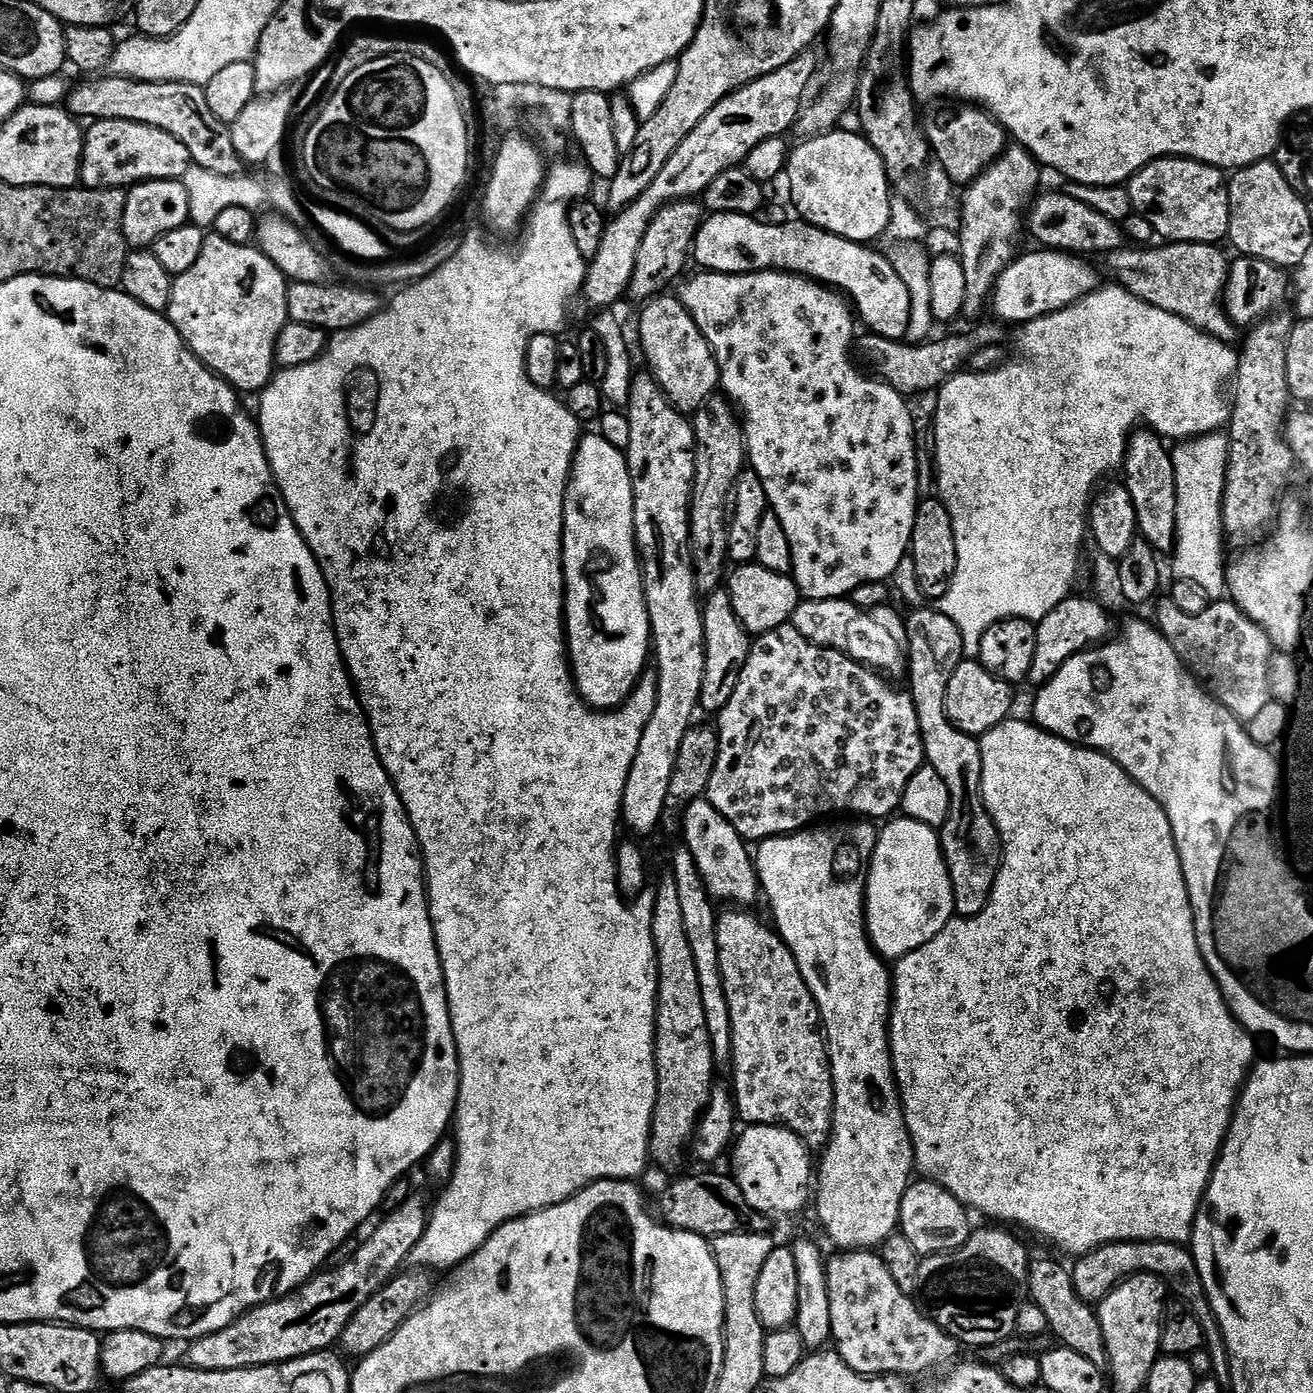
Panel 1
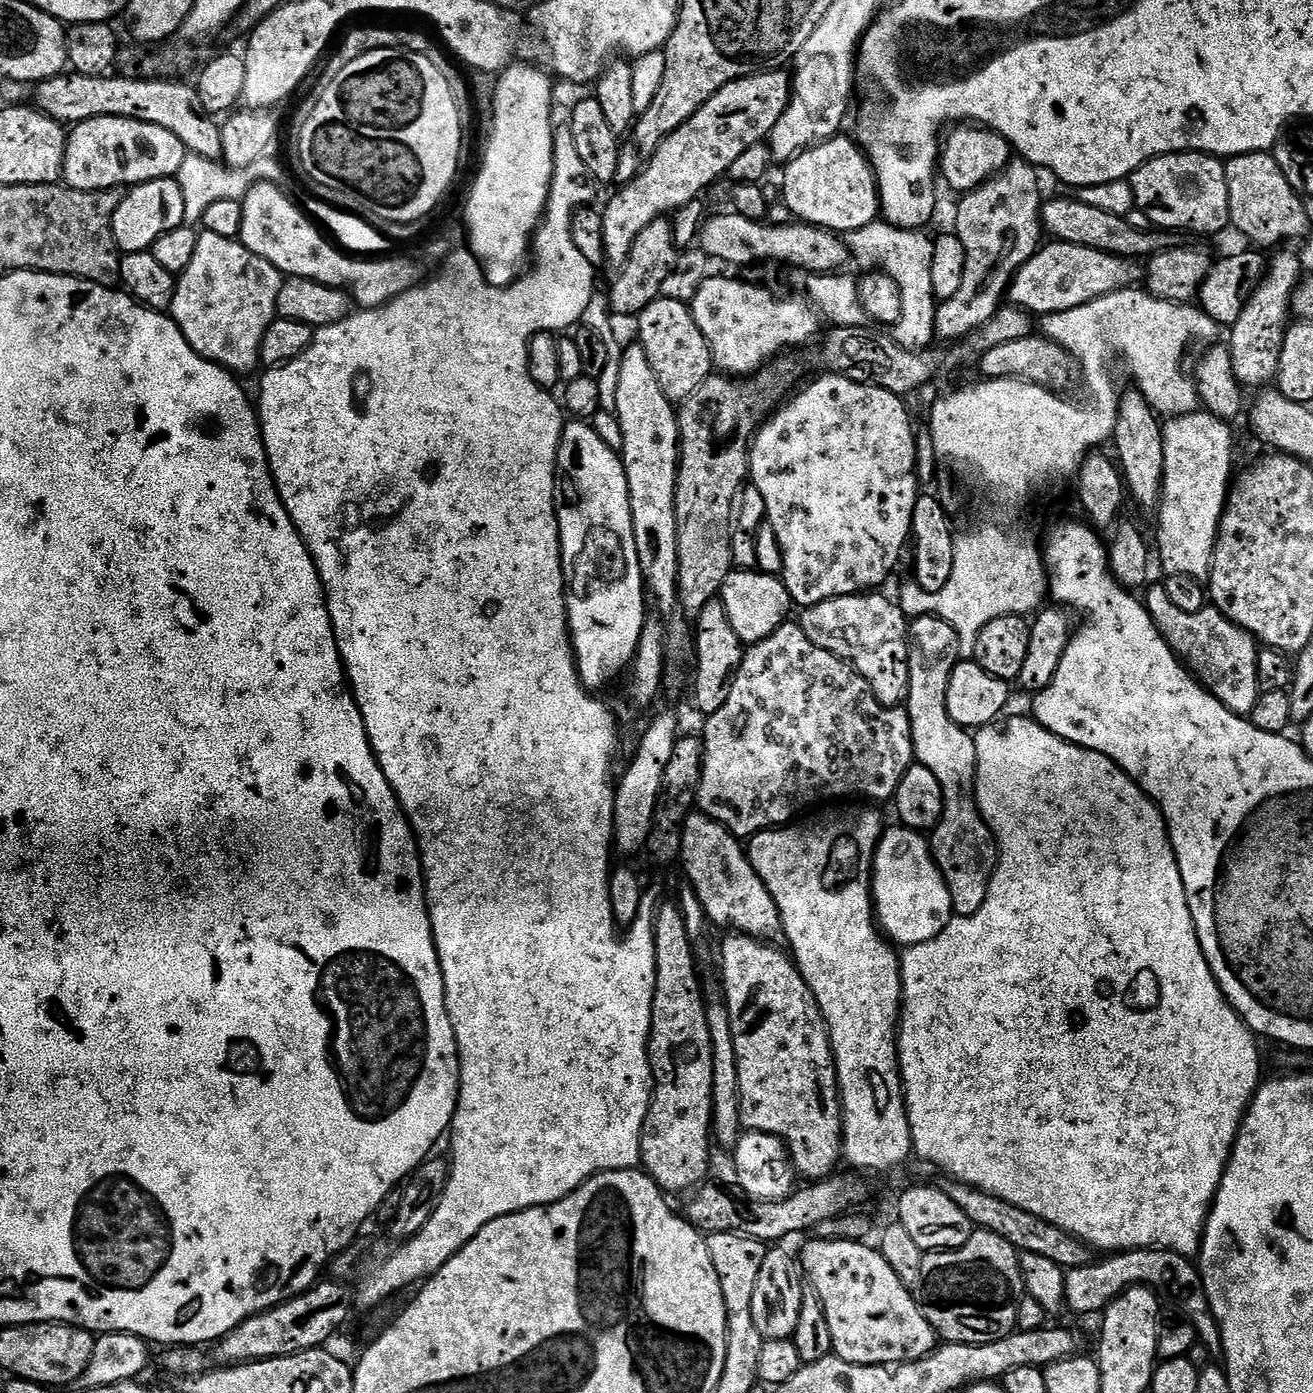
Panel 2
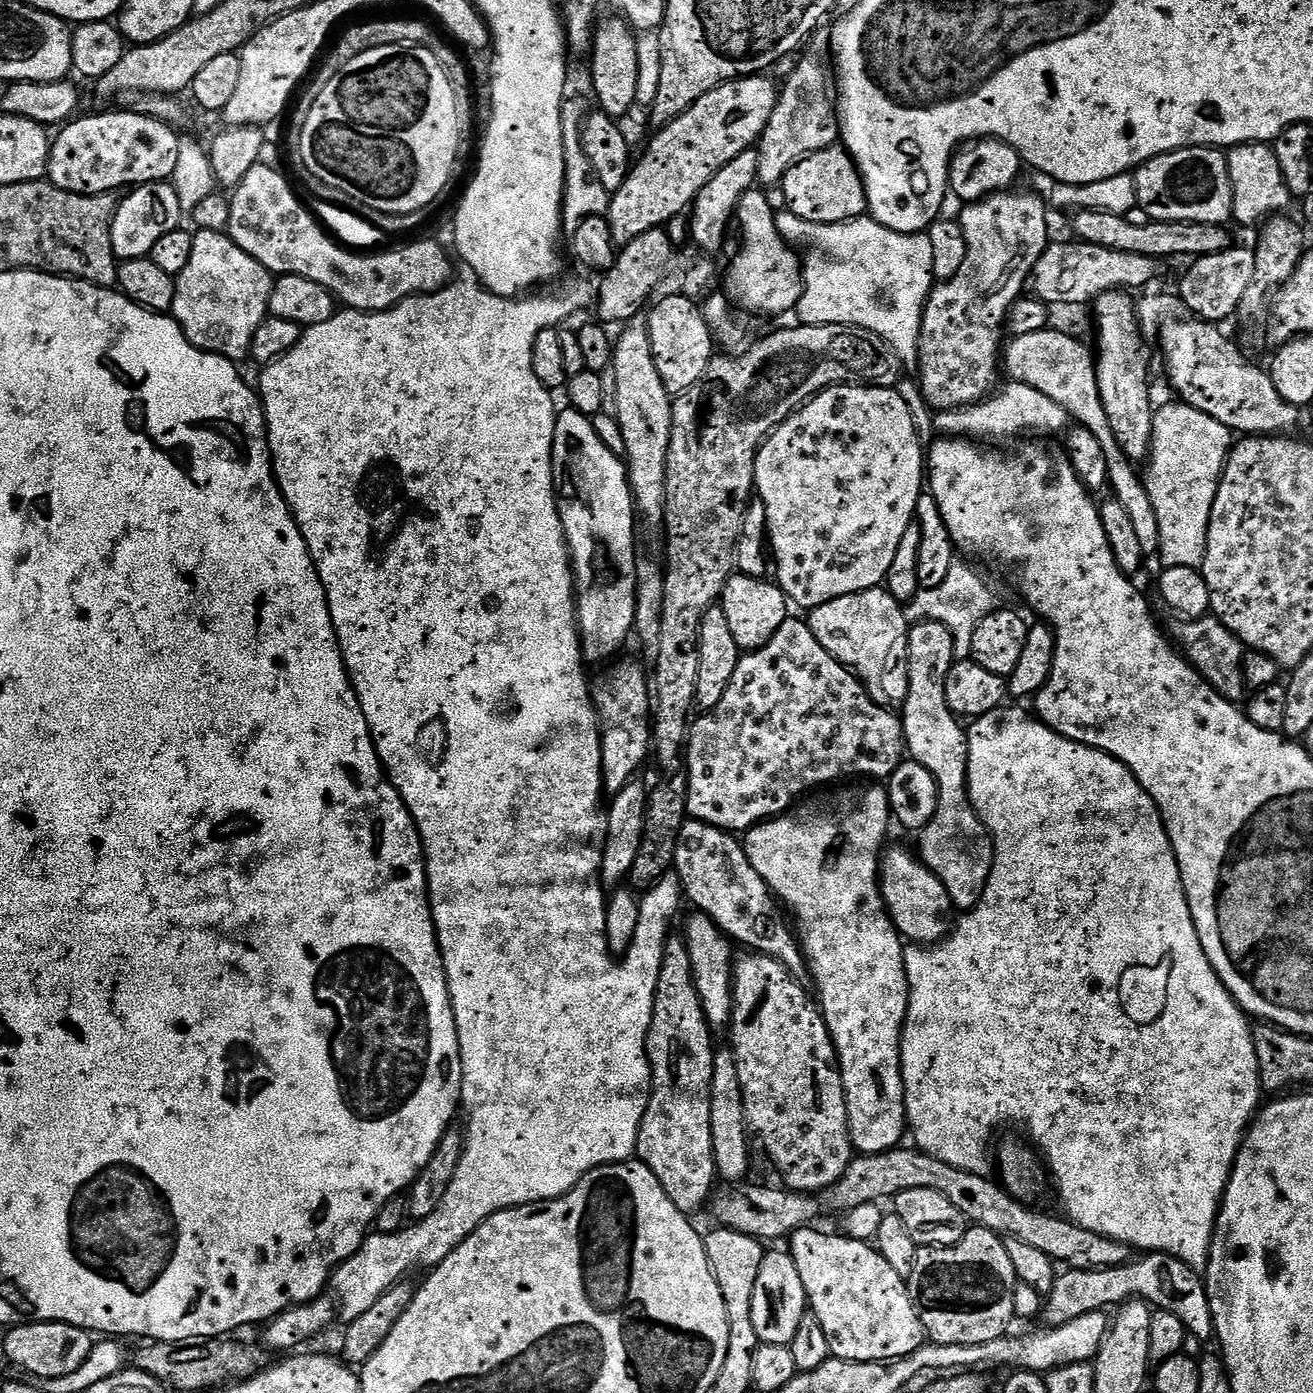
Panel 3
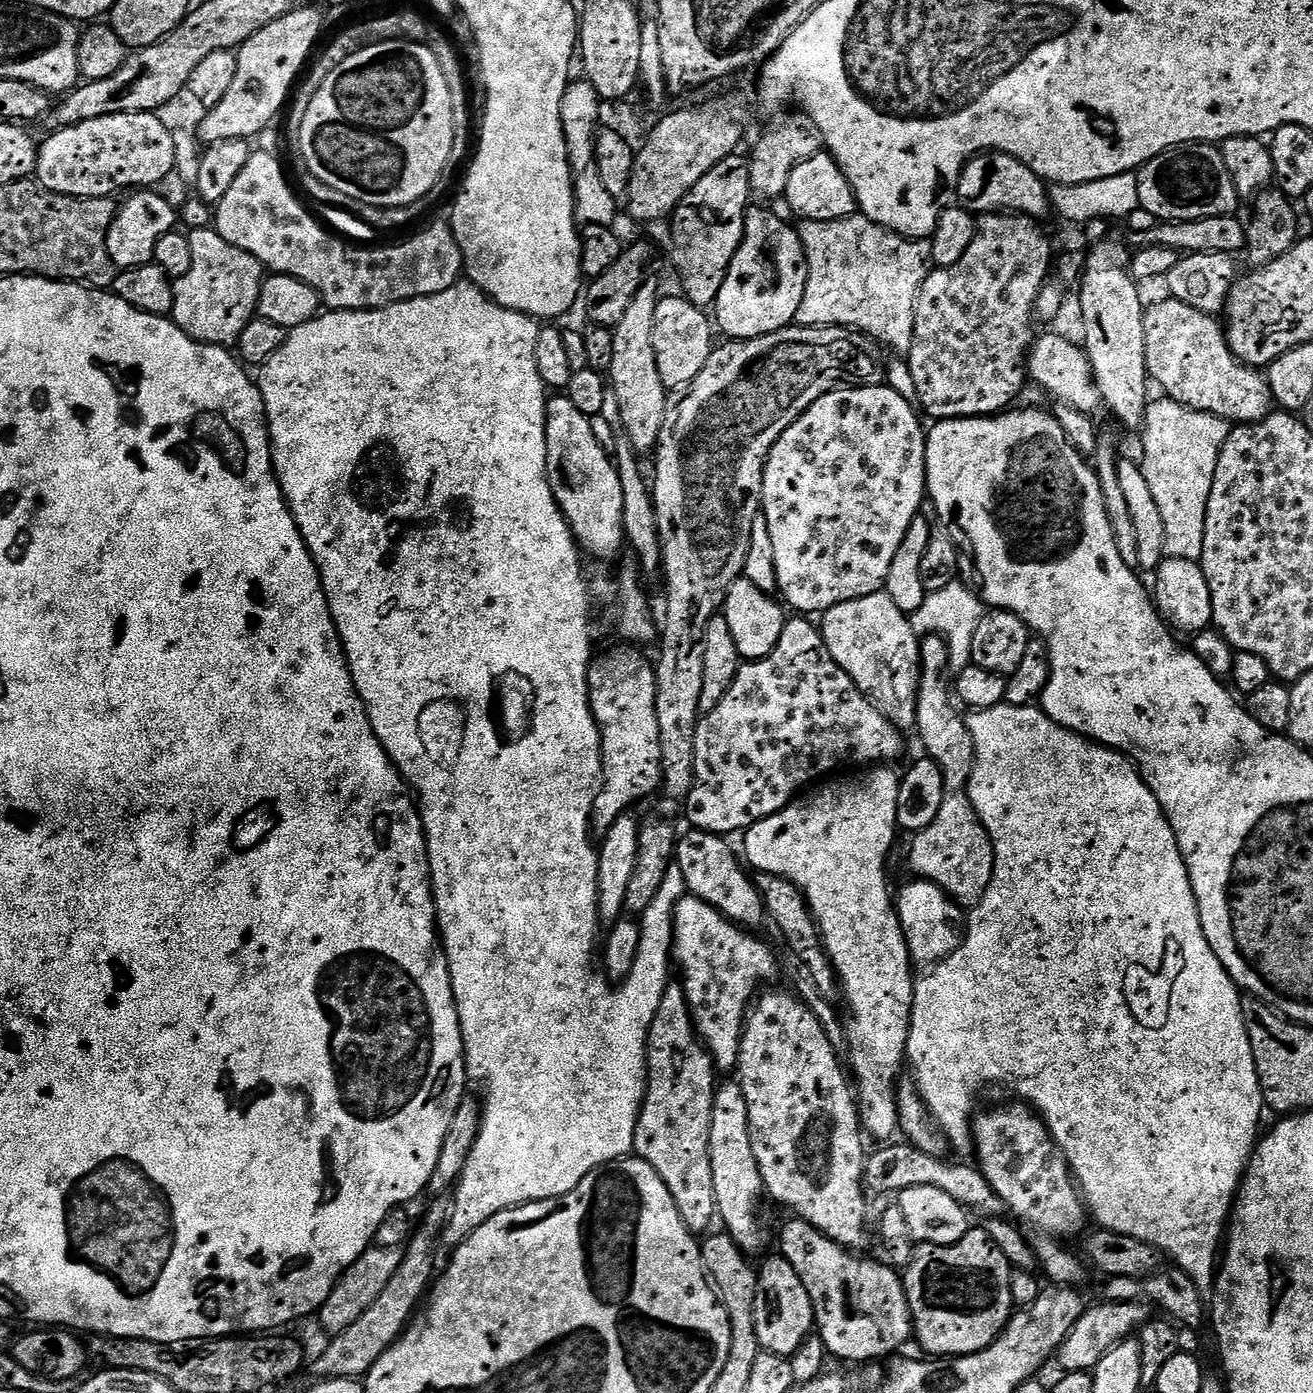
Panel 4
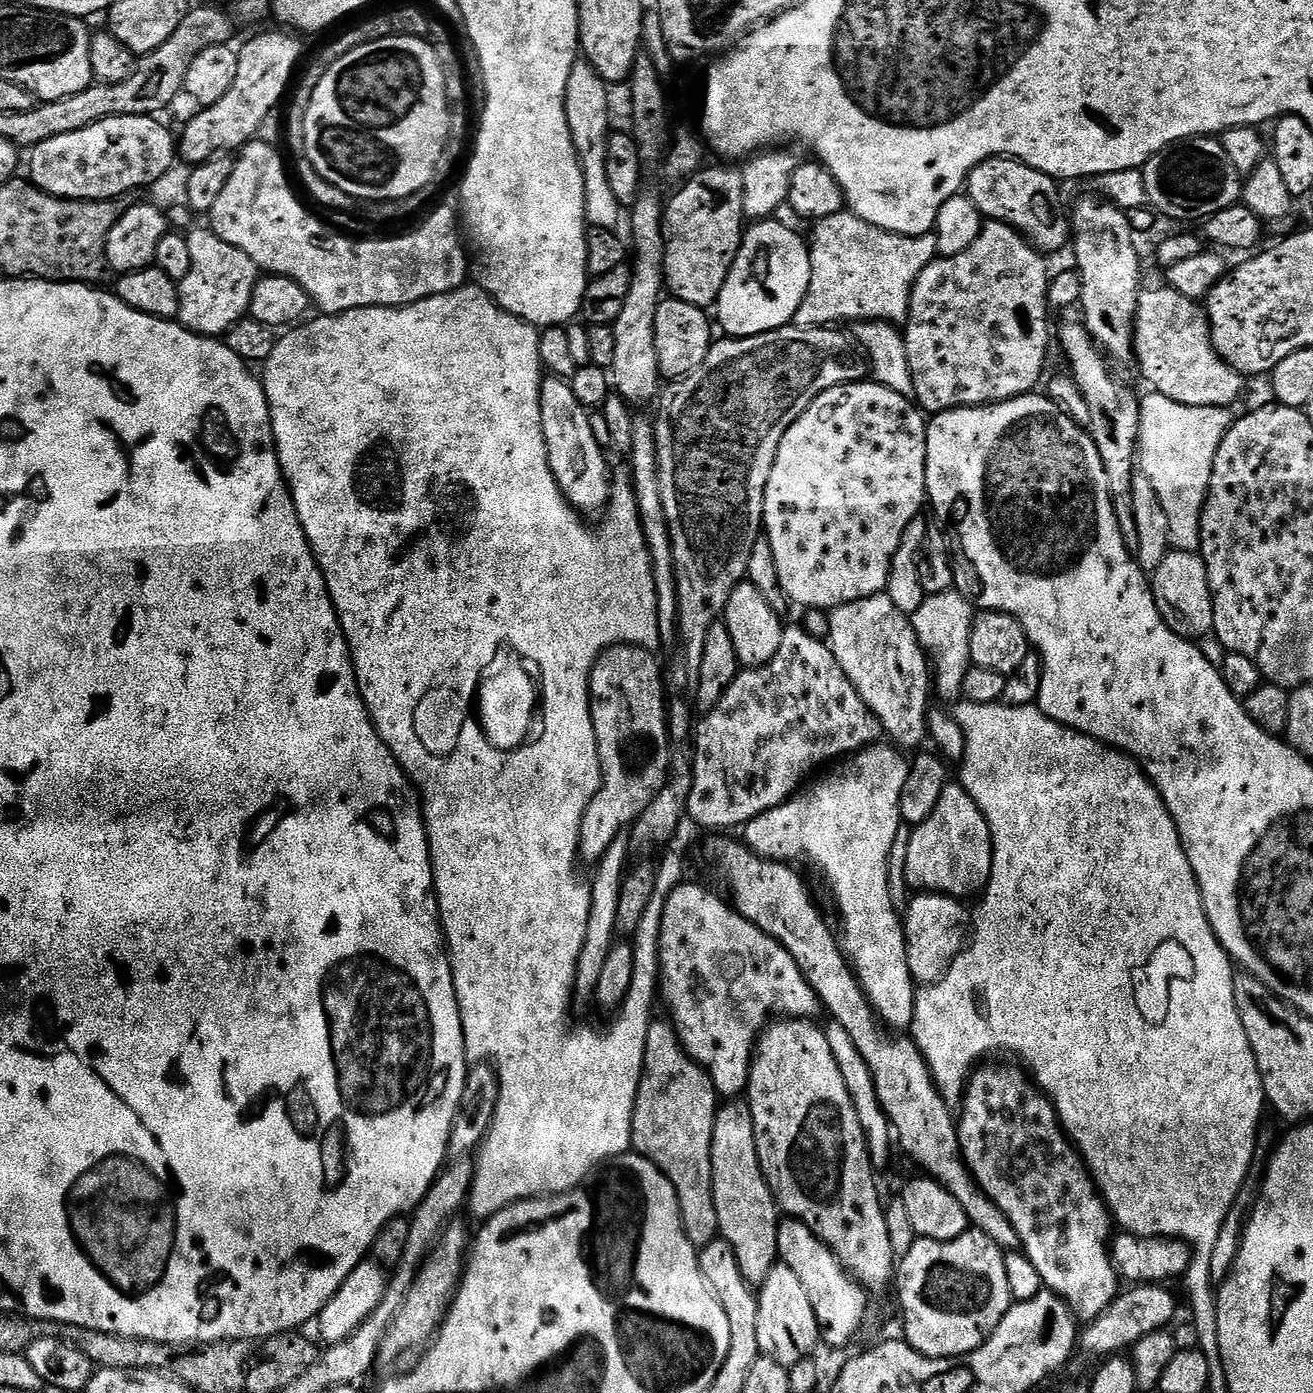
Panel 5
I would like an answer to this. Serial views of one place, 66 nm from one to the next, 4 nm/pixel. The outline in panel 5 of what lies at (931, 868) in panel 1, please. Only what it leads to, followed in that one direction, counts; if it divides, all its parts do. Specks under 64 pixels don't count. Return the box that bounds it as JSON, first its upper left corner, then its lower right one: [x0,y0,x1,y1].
[903,894,970,985]

